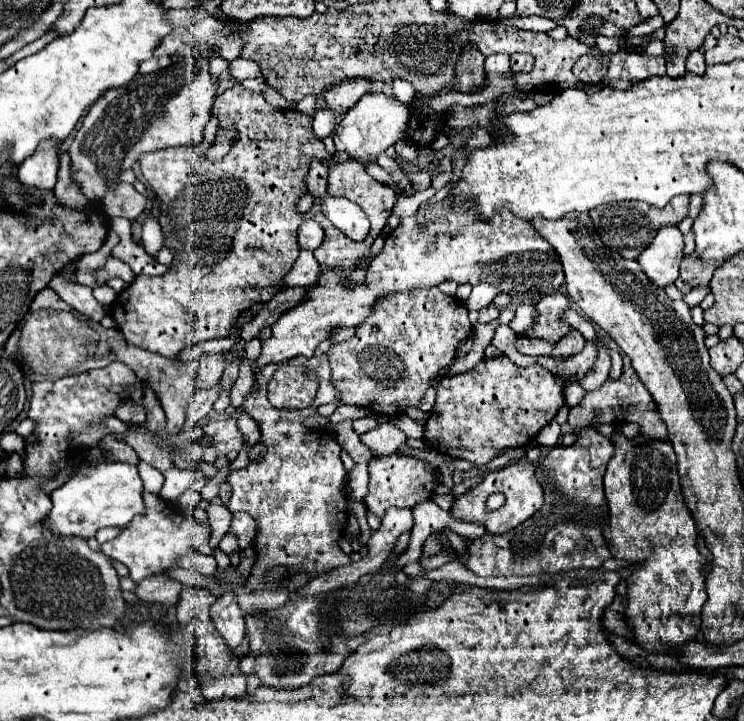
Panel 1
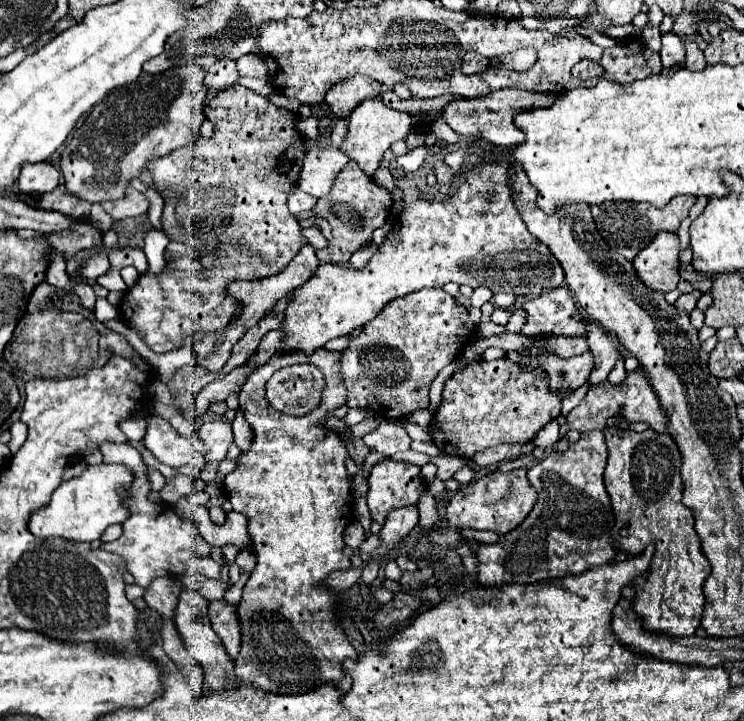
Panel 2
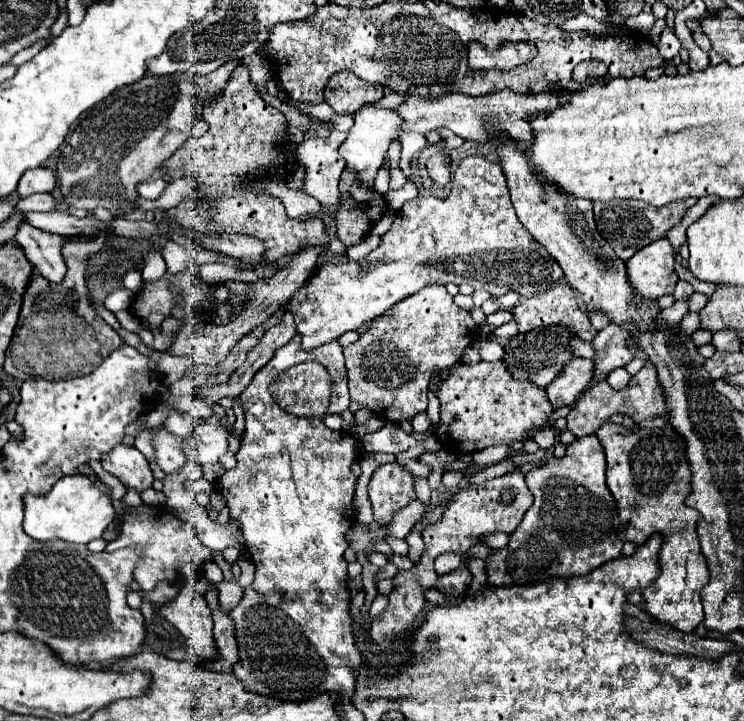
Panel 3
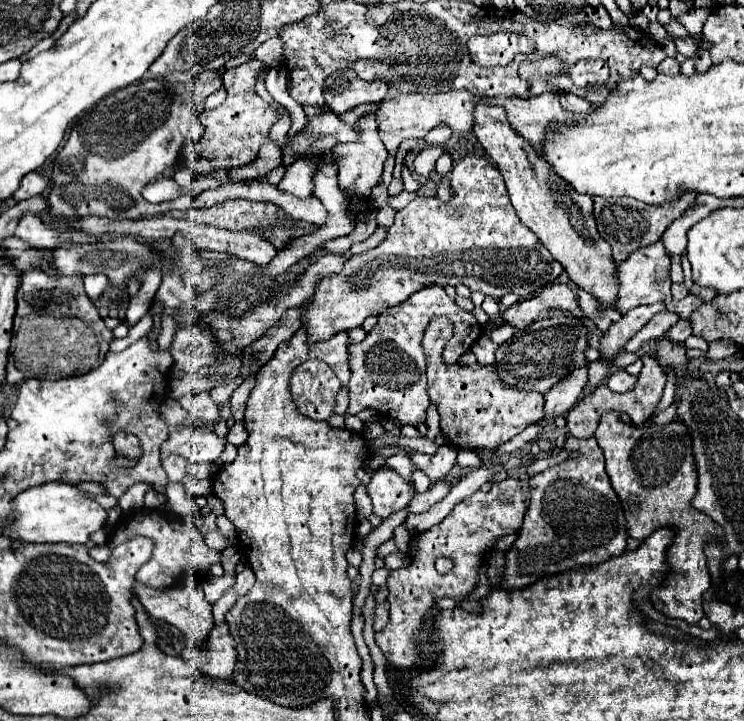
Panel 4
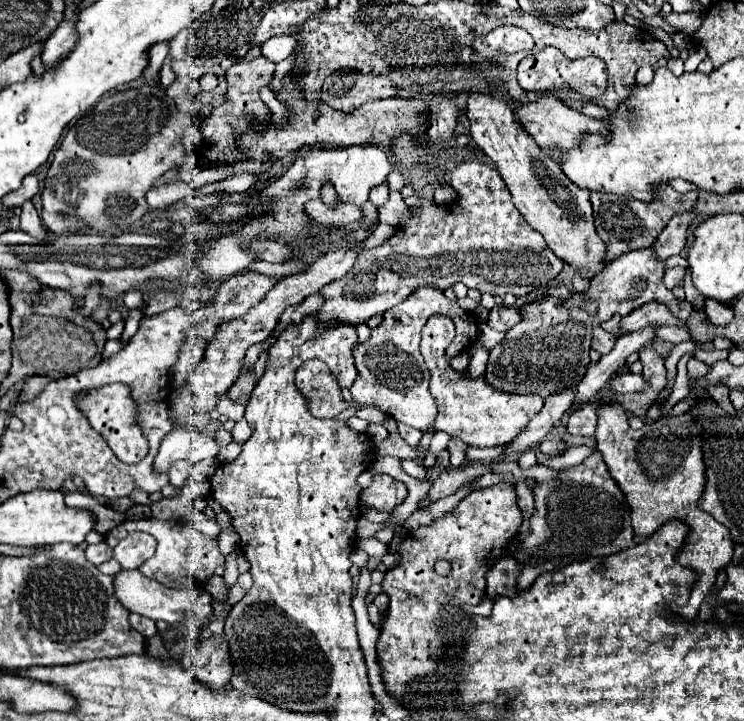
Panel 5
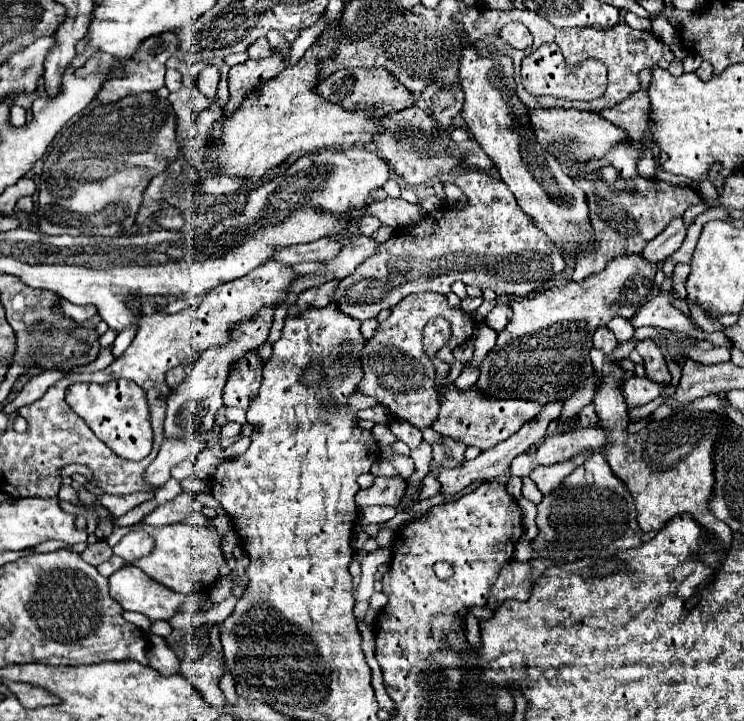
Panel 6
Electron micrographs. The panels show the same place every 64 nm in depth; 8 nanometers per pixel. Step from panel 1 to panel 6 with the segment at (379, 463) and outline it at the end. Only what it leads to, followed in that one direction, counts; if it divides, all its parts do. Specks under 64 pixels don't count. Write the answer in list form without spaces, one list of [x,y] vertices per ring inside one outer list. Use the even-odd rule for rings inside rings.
[[[400,476],[392,478],[376,478],[374,484],[366,490],[360,490],[356,494],[356,506],[398,506],[402,494],[406,490],[406,480]]]

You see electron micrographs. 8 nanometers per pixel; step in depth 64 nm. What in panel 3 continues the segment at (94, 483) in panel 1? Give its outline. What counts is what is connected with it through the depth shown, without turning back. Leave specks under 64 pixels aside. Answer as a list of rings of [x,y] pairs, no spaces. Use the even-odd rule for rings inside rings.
[[[64,476],[60,478],[50,492],[34,496],[24,496],[24,532],[38,540],[66,540],[72,544],[88,544],[94,538],[100,538],[106,526],[114,520],[114,506],[110,496],[92,486],[92,478],[86,476]]]

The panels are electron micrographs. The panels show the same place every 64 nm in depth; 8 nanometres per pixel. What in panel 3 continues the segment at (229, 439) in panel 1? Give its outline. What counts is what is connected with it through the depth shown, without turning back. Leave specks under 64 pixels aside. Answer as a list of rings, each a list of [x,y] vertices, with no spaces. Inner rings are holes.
[[[200,424],[192,438],[184,440],[184,450],[200,464],[216,464],[228,448],[228,430],[218,424]]]

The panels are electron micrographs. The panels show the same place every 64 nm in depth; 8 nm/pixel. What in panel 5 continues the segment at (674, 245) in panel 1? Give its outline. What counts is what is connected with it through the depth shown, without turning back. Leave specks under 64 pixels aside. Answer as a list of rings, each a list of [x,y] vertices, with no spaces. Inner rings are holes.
[[[636,250],[608,262],[586,292],[572,292],[568,300],[546,296],[542,302],[528,304],[520,310],[522,320],[512,326],[504,340],[490,350],[484,380],[506,394],[536,394],[546,400],[550,394],[564,392],[576,386],[590,364],[590,330],[614,314],[626,316],[632,308],[658,300],[681,320],[686,321],[693,311],[688,301],[676,299],[662,284],[664,264],[658,262],[652,250]]]

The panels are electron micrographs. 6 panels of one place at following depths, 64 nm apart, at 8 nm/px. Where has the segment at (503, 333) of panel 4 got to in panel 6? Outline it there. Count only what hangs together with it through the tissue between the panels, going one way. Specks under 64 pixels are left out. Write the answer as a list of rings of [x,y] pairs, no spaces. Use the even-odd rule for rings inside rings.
[[[484,322],[478,324],[476,330],[474,330],[474,346],[476,346],[474,356],[472,356],[472,360],[464,362],[464,366],[480,366],[480,362],[484,360],[488,350],[492,350],[492,346],[496,342],[496,336],[498,336],[496,330],[488,328]]]

